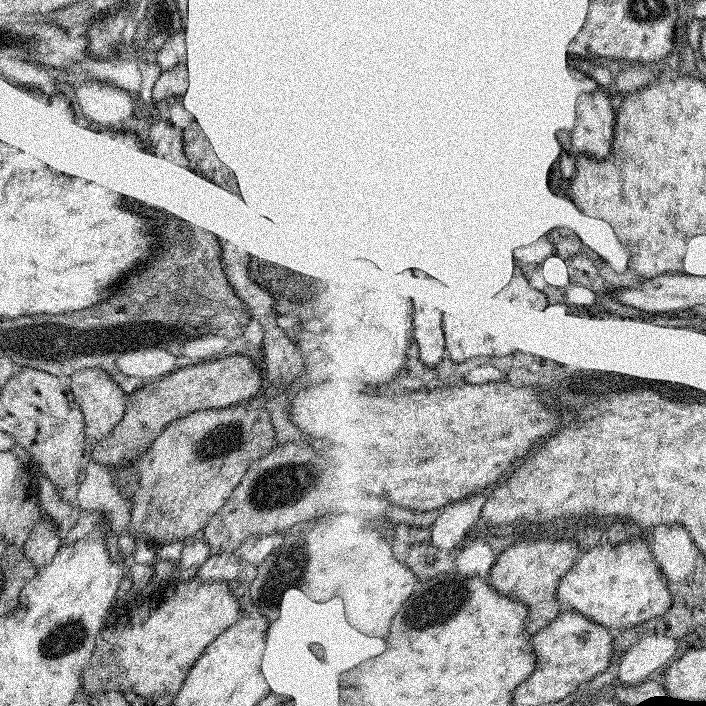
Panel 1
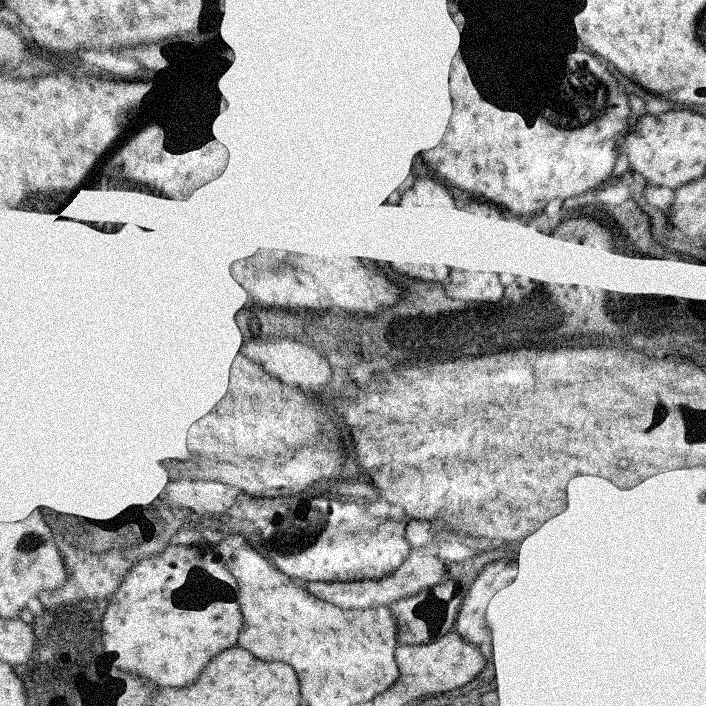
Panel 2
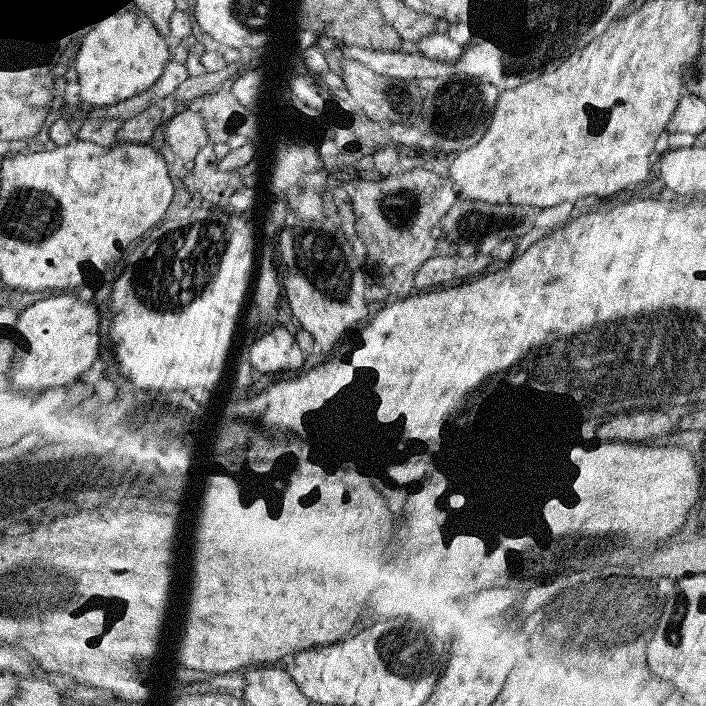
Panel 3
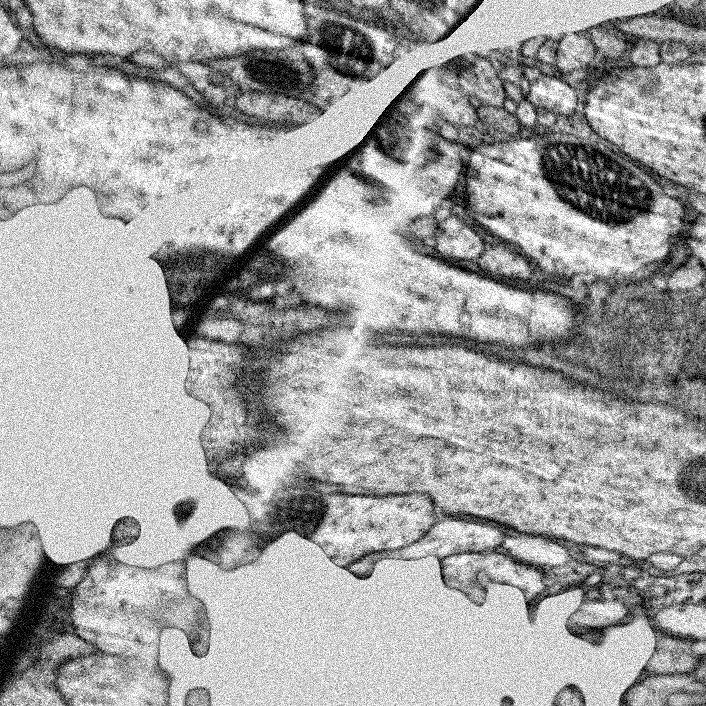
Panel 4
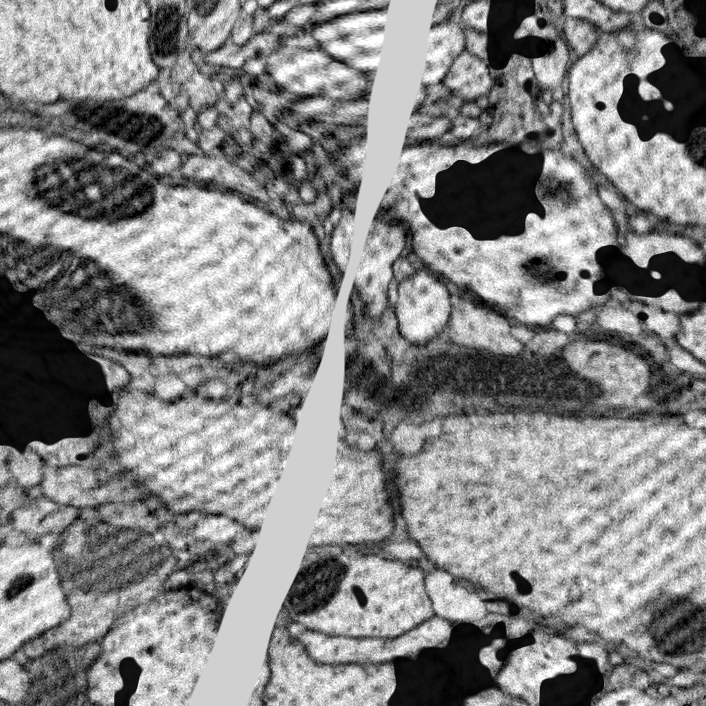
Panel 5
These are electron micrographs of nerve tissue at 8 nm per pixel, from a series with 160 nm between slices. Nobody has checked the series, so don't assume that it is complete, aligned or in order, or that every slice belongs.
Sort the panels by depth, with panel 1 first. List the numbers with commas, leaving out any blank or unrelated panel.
1, 5, 2, 3, 4

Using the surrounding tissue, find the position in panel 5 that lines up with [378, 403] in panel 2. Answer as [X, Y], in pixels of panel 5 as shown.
[391, 463]

